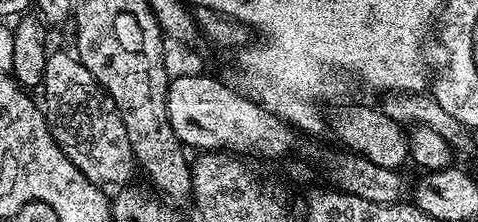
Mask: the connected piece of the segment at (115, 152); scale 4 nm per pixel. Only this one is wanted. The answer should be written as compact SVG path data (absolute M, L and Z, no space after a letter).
M54 51L48 57L47 74L41 85L45 90L43 109L47 124L59 149L92 183L125 186L137 172L137 165L120 112L93 74L68 52Z

